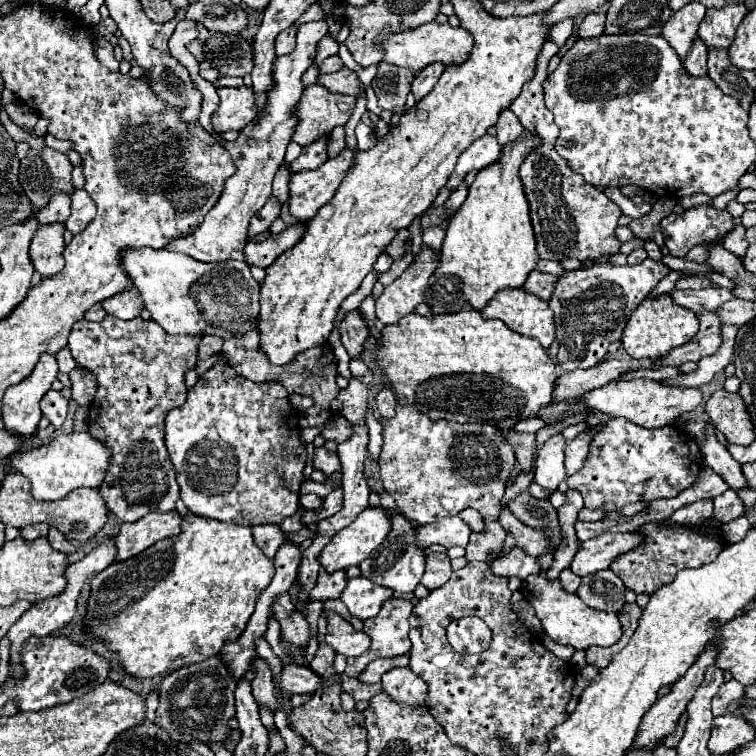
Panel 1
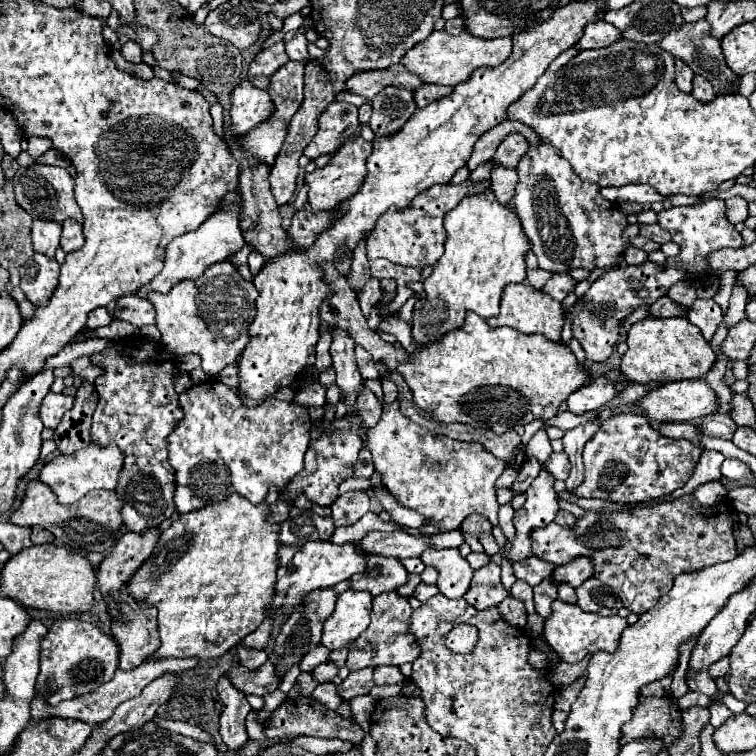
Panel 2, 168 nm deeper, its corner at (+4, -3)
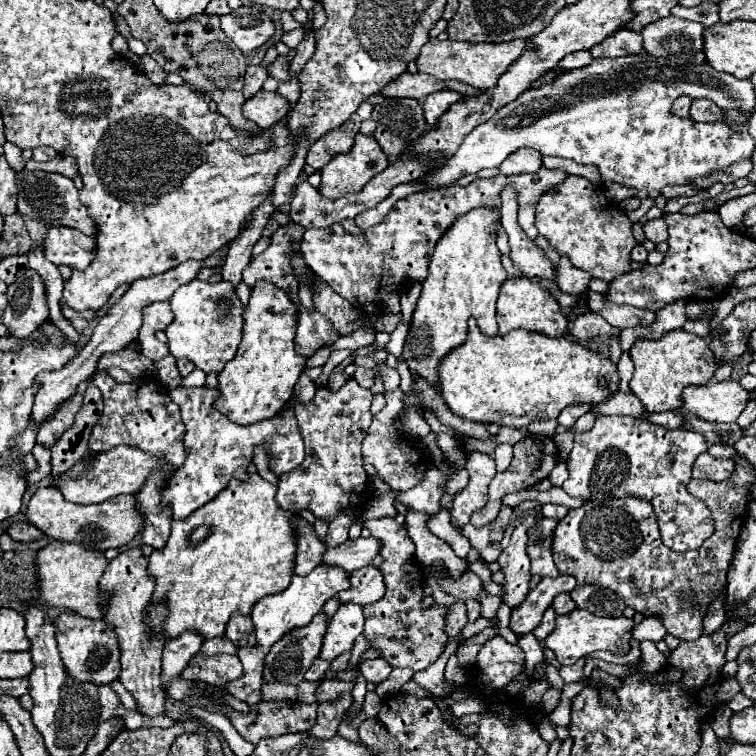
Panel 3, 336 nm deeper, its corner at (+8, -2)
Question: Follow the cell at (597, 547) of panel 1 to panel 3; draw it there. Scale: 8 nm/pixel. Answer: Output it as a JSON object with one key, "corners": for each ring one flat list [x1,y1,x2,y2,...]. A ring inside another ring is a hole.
{"corners":[[559,575,555,579,551,577,543,577,539,581,539,585,535,589,529,591,527,599,523,605,519,605,517,609,513,609,511,613,511,631,521,637,531,633,543,619,545,609,551,605,553,597,557,597,559,593,571,593,575,589,575,577,569,575]]}

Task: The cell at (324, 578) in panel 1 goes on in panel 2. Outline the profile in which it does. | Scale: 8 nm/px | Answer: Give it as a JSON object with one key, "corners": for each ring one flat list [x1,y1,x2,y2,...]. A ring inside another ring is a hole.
{"corners":[[321,588,321,590,313,590,305,596,301,610,293,612,287,622,283,624,277,640,275,640,275,652,281,656,279,664,275,664,275,670,279,672,279,678,283,678,283,674,289,670,291,664,299,664,301,656,307,654,315,644,319,644,321,636,323,636,323,624,325,620,331,616,333,612,333,604,335,604,335,590,333,588]]}

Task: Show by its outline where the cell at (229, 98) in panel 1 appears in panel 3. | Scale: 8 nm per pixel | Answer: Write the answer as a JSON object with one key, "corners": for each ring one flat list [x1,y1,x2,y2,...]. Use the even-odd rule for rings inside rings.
{"corners":[[259,91,251,101,245,101,243,115,247,115,247,119,255,121,261,129,265,129,279,121,285,121,289,109,291,109,291,103,279,93]]}

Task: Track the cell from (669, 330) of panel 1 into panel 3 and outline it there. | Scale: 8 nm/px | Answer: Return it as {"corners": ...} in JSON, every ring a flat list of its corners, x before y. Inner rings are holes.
{"corners":[[683,329,669,331,659,341,639,339,631,347,635,373,629,383,631,391,641,399,647,411,677,411,683,405,683,389,689,385,705,385,715,373,715,357,705,341]]}

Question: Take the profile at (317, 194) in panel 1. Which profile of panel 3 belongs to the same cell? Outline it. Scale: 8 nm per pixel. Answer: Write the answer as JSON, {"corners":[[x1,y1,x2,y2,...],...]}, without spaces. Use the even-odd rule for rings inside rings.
{"corners":[[359,133,355,147,347,155,337,155,321,171,321,191,329,199,361,191,377,173,387,169,389,157,383,153,373,135]]}

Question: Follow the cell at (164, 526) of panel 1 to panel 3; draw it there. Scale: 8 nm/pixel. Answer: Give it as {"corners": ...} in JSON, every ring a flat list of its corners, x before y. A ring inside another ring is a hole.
{"corners":[[127,549,113,561,109,561,107,571,101,577,101,591,109,597,105,611,105,621,115,627,121,645,121,675,119,681,137,701,137,711,147,717,159,717,165,713,165,689,161,683,161,653,163,639,147,633,145,627,145,607,151,601,155,579,147,573,149,559,141,549]]}

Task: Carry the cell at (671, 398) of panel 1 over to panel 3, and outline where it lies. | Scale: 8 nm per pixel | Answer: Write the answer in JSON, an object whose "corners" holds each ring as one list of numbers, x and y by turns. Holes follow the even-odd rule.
{"corners":[[737,381,709,383,703,387,687,387,683,393,683,413,695,413,701,419,731,423,749,403,749,391]]}

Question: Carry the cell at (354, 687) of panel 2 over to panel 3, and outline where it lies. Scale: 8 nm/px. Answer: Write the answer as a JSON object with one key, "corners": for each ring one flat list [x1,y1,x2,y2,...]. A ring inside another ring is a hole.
{"corners":[[323,679,317,687,317,703,325,703,325,701,331,701,331,699,337,699,341,693,345,691,351,691,355,683,347,683,347,681,339,681,339,679]]}

